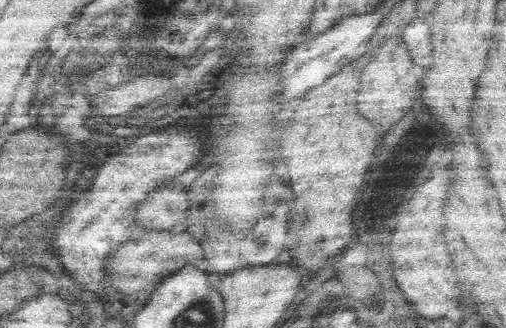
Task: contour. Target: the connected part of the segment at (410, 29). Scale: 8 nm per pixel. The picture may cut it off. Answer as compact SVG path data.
M420 16L413 19L407 28L402 30L403 40L409 46L411 58L415 60L415 64L429 68L431 66L431 33L429 30L430 22L419 20Z

